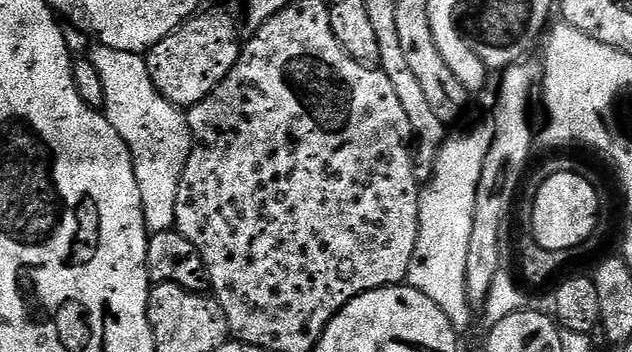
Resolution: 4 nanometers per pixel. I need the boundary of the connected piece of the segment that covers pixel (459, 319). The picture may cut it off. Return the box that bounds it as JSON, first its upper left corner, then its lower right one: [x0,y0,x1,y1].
[406,127,493,330]

